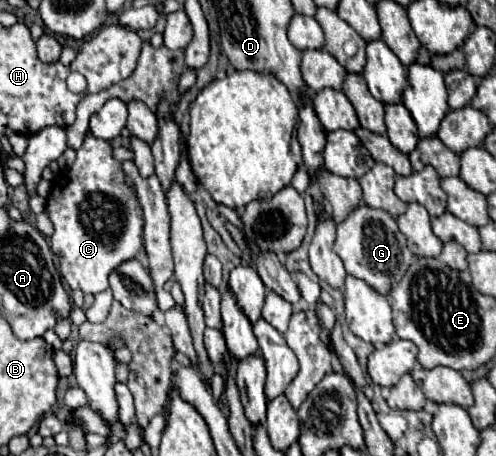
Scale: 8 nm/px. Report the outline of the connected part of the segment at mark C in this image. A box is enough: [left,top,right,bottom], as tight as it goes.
[45,134,143,294]

